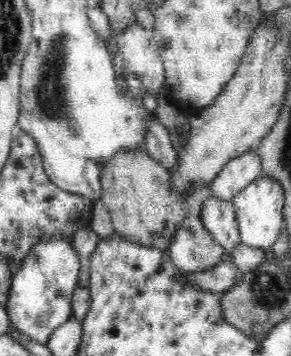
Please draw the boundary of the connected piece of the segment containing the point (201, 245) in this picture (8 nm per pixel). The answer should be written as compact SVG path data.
M190 213L164 252L185 274L207 271L226 256L226 250L215 242L200 217Z

